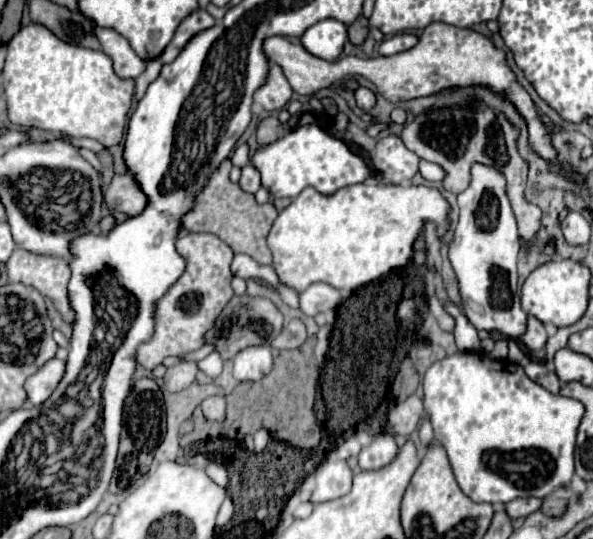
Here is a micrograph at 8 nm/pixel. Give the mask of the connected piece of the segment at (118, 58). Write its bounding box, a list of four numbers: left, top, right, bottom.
[95,26,145,78]

